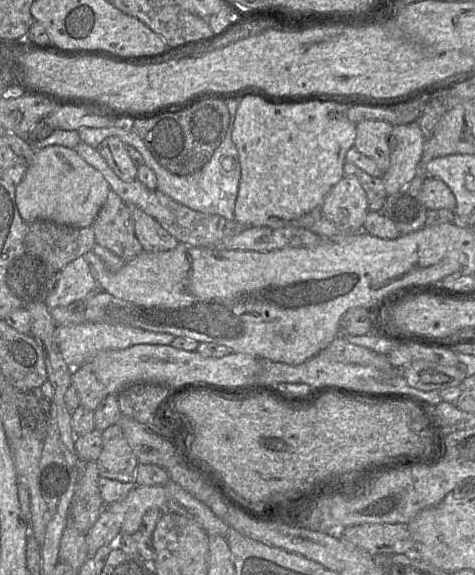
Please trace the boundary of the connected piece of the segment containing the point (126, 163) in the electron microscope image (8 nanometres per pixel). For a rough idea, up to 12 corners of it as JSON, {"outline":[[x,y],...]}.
{"outline":[[118,137],[98,151],[120,179],[136,180],[138,167]]}

